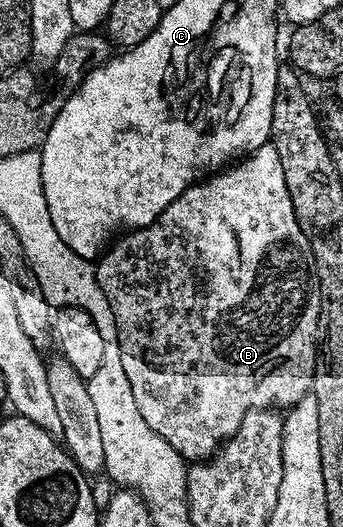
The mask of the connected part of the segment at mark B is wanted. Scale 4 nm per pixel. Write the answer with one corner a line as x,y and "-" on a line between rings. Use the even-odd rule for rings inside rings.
272,143
262,145
239,162
191,184
182,195
174,198
174,202
170,202
170,206
166,206
166,210
162,210
162,214
158,214
153,224
121,235
99,257
95,269
96,280
114,314
118,350
122,354
126,378
130,378
130,390
134,390
134,402
138,402
138,414
142,414
142,418
146,418
146,426
166,438
166,442
170,442
185,461
204,462
215,456
217,448
236,433
238,426
242,426
242,418
246,418
248,412
256,408
287,410
311,393
316,365
320,291
312,247
302,226
298,226
298,218
290,202
290,190
286,190
286,174
282,174
282,158
278,158
278,150

